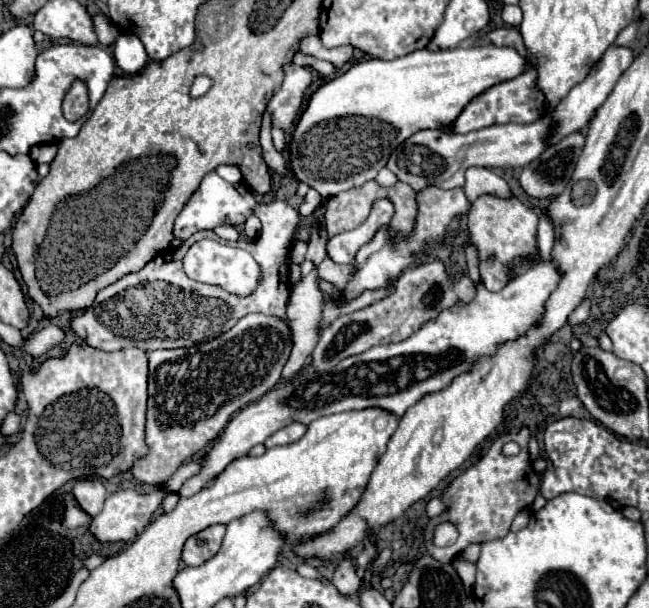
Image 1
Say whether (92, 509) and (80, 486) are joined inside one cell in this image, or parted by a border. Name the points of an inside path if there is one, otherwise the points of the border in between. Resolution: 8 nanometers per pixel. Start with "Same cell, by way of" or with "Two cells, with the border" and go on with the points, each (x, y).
Same cell, by way of (93, 496)

